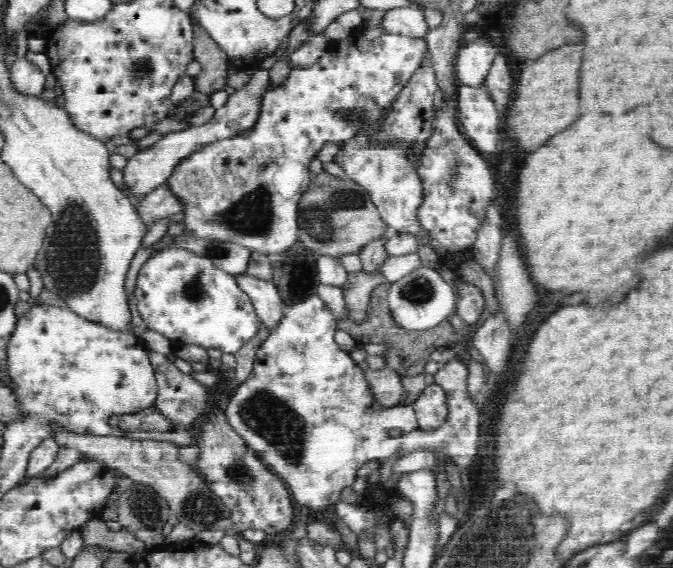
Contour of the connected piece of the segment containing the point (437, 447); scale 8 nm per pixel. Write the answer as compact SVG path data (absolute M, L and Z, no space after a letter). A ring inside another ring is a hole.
M317 294L309 295L302 303L293 304L257 351L250 376L237 386L234 396L226 399L227 423L255 451L263 464L268 464L274 474L290 487L294 500L300 502L300 506L308 506L308 509L324 514L328 506L340 501L340 492L356 482L360 466L394 454L431 449L447 456L461 470L466 468L480 448L480 412L467 389L467 356L459 352L434 375L434 382L445 387L447 392L448 418L433 431L423 431L417 425L412 405L401 404L380 410L372 408L376 401L372 385L352 360L351 354L336 344L334 336L337 330L337 320ZM392 430L401 430L400 436L392 437Z

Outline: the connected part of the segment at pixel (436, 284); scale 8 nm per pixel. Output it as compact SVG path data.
M420 265L410 274L389 284L385 297L392 319L404 330L426 330L446 321L455 308L456 296L452 284L442 279L436 269Z

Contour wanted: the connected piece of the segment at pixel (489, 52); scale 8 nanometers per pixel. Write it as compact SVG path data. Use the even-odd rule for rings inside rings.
M478 38L476 42L462 46L454 66L458 82L471 87L483 86L498 53L488 38Z

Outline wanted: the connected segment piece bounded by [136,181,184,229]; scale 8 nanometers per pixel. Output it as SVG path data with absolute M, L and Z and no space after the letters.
M164 181L152 192L146 193L136 208L149 229L158 220L184 210L184 203L178 195L170 191L167 181Z

